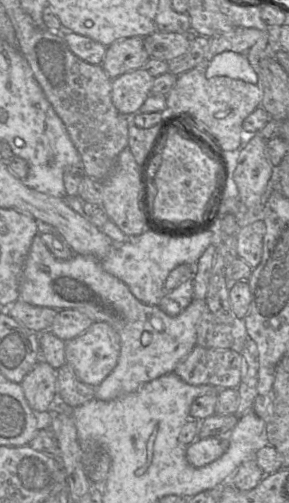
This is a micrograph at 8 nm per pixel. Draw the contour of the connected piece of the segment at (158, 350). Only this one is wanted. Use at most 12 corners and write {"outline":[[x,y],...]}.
{"outline":[[39,234],[19,299],[77,309],[120,337],[104,401],[174,372],[209,311],[139,301],[100,259],[55,258]]}

